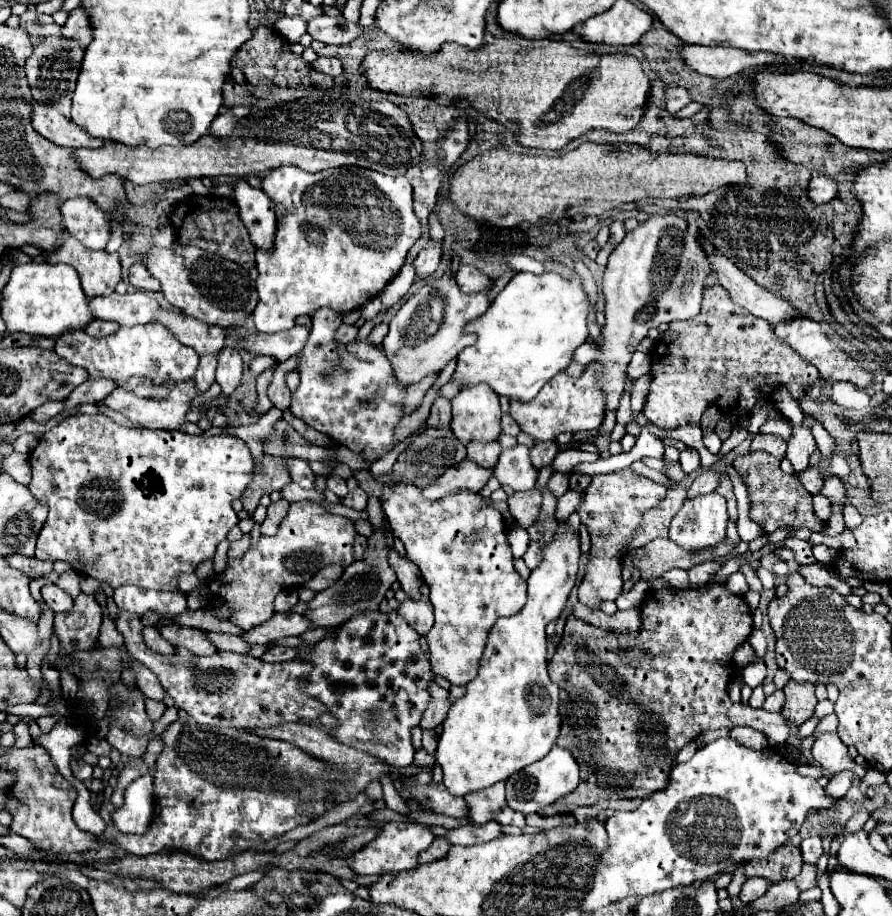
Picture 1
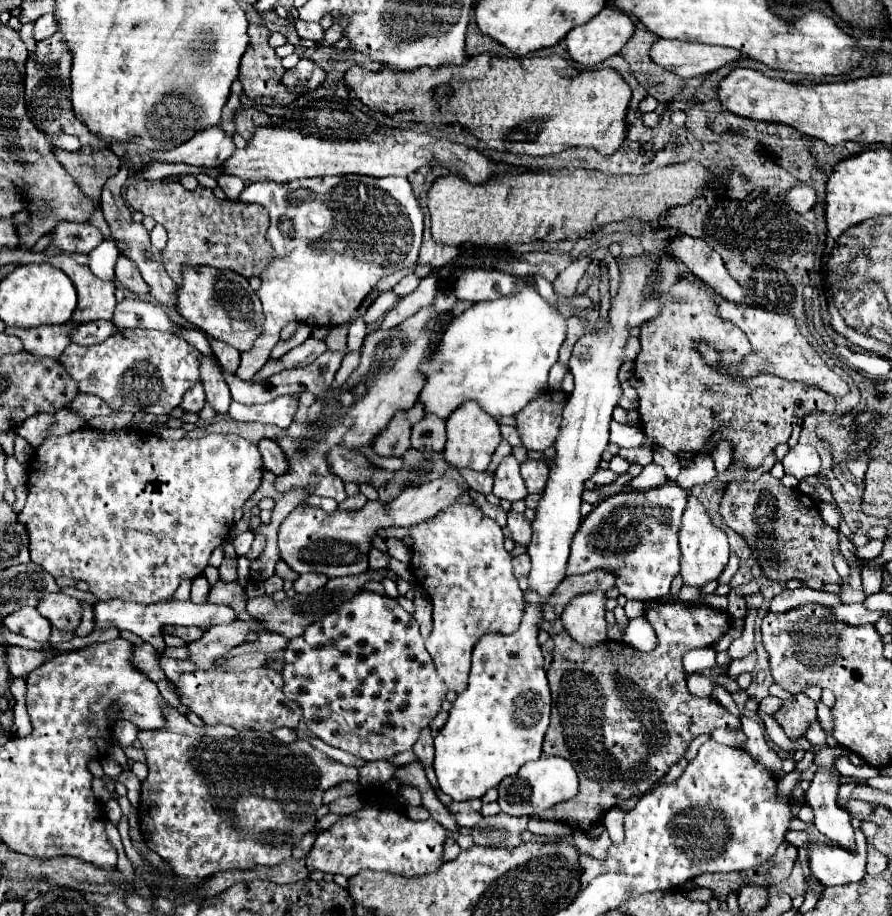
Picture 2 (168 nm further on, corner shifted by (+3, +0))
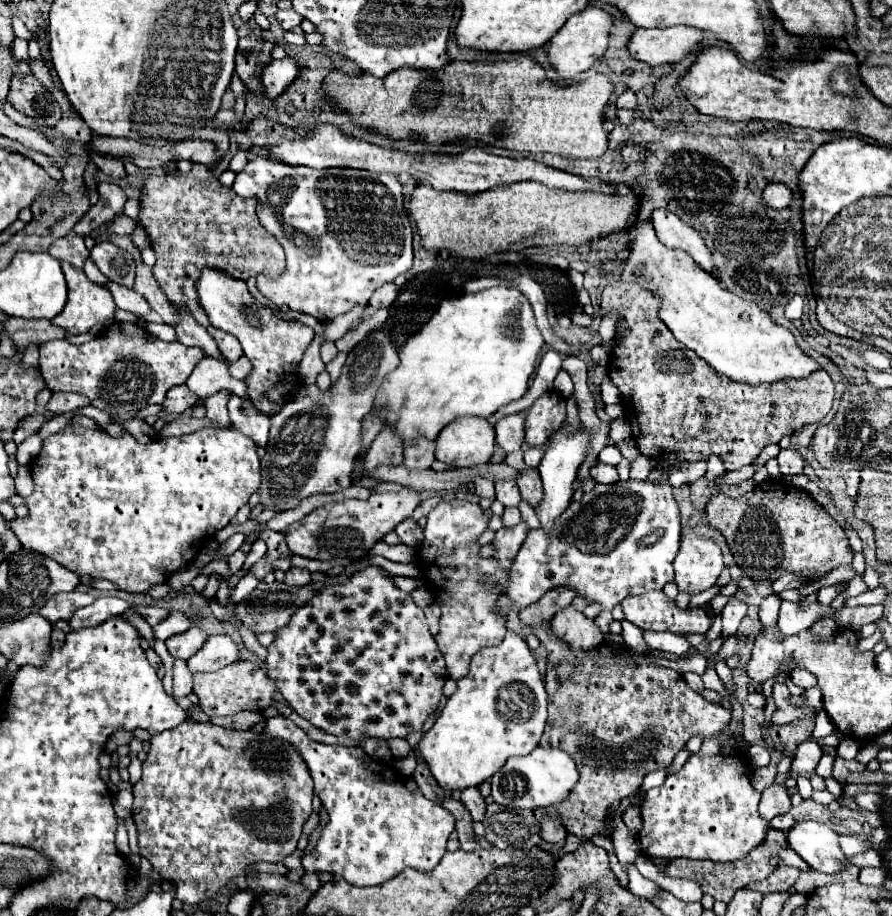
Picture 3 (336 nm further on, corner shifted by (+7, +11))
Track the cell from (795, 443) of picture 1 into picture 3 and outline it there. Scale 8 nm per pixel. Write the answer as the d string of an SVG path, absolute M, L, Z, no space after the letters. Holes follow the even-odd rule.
M791 448L781 450L777 460L779 460L779 470L781 470L783 476L793 476L793 474L803 472L805 462L803 462L803 458L801 458L801 454L797 450L791 450Z

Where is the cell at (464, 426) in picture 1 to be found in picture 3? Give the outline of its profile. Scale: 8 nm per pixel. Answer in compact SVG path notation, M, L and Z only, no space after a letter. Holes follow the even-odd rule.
M461 416L437 436L435 458L453 468L487 464L495 452L495 430L485 418Z

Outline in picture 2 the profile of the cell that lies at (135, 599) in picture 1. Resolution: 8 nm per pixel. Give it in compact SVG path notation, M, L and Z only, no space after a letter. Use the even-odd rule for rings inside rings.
M169 597L169 601L157 601L157 605L141 605L135 601L125 601L125 599L111 599L111 601L99 601L95 605L95 623L97 627L117 627L117 629L127 629L135 635L139 635L141 639L145 639L147 643L151 643L155 647L155 651L163 653L165 643L163 637L159 633L159 629L163 625L221 625L221 623L231 623L235 621L235 611L227 605L211 605L211 603L203 603L203 605L195 605L193 601L179 601L175 597Z

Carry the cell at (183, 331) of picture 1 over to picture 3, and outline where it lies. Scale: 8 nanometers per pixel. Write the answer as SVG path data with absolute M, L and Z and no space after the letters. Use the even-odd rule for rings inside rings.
M221 390L215 396L205 398L207 418L213 422L213 428L229 428L231 426L229 414L227 414L227 400L229 400L227 390Z

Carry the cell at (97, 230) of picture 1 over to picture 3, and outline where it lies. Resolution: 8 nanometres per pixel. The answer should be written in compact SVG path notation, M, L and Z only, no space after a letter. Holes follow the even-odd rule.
M73 230L65 236L53 242L53 246L49 248L49 254L57 260L65 260L71 266L75 266L77 270L83 268L85 260L89 258L89 250L85 248L85 242L81 236L77 236Z

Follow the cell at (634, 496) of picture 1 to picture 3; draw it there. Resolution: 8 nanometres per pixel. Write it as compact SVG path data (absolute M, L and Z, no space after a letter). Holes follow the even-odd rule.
M571 606L553 616L551 632L567 646L571 646L573 652L593 650L603 644L603 634L595 626L595 622L585 618L581 612L573 610Z

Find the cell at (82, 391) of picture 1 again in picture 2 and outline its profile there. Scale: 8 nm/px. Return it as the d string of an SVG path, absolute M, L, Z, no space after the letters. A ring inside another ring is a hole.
M59 409L57 413L53 413L55 421L53 425L49 427L47 431L47 437L53 437L53 435L65 435L65 433L71 433L71 431L77 431L81 427L85 427L85 419L83 417L77 417L77 413L69 413L69 409Z

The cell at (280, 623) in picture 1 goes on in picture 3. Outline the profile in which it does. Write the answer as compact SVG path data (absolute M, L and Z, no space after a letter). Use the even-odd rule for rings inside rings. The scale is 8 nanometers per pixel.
M193 626L183 634L175 634L175 636L167 638L165 644L167 644L167 650L173 658L185 658L187 660L189 656L193 656L203 646L205 638L207 638L207 634L201 628Z

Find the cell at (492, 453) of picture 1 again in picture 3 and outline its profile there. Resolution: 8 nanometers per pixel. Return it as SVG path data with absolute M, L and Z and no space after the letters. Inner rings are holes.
M475 478L475 494L479 498L491 498L495 500L495 488L493 488L493 482L485 480L485 478Z

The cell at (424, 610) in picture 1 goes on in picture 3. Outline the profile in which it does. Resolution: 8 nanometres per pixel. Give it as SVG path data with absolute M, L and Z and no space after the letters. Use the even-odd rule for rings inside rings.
M431 604L425 608L425 616L427 616L427 622L429 622L429 628L431 628L431 634L435 636L437 630L439 630L439 618L441 618L441 610L437 604Z

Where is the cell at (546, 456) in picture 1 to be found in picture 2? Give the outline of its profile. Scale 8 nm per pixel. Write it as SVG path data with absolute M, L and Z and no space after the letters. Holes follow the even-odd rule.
M527 459L521 465L521 475L529 493L541 493L549 479L549 467L541 459Z

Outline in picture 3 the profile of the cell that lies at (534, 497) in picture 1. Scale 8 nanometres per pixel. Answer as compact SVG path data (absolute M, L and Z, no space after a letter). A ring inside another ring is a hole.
M521 522L515 528L505 528L505 530L497 530L495 538L493 538L493 546L495 546L495 554L493 558L497 558L497 562L501 562L501 568L505 572L509 572L513 558L517 556L517 550L521 548L525 536L527 536L529 528Z

